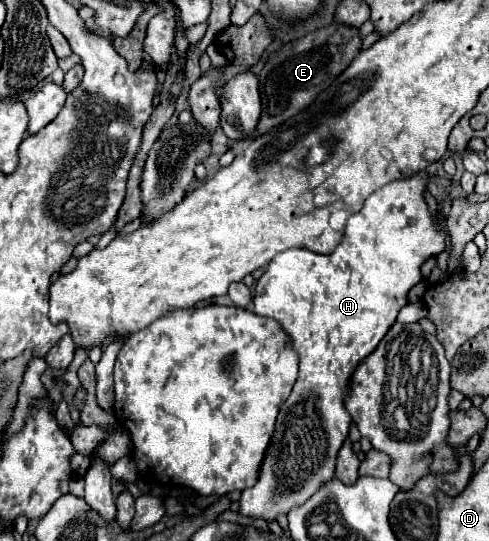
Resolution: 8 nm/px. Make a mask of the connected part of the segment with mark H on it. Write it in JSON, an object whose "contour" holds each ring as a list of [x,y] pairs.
{"contour":[[[423,172],[385,185],[365,200],[359,212],[348,217],[344,239],[333,254],[318,254],[305,248],[286,250],[271,260],[267,272],[257,282],[253,296],[255,314],[275,318],[287,328],[285,332],[291,336],[293,348],[299,354],[299,378],[291,396],[279,410],[259,480],[253,488],[243,490],[241,494],[241,514],[277,518],[279,514],[287,514],[293,506],[303,504],[323,482],[335,478],[335,458],[351,426],[351,416],[343,406],[349,378],[355,366],[377,348],[381,338],[393,326],[401,306],[407,304],[409,290],[421,280],[421,264],[429,256],[433,258],[447,250],[447,232],[439,214],[431,214],[423,196],[425,190],[427,180]]]}

